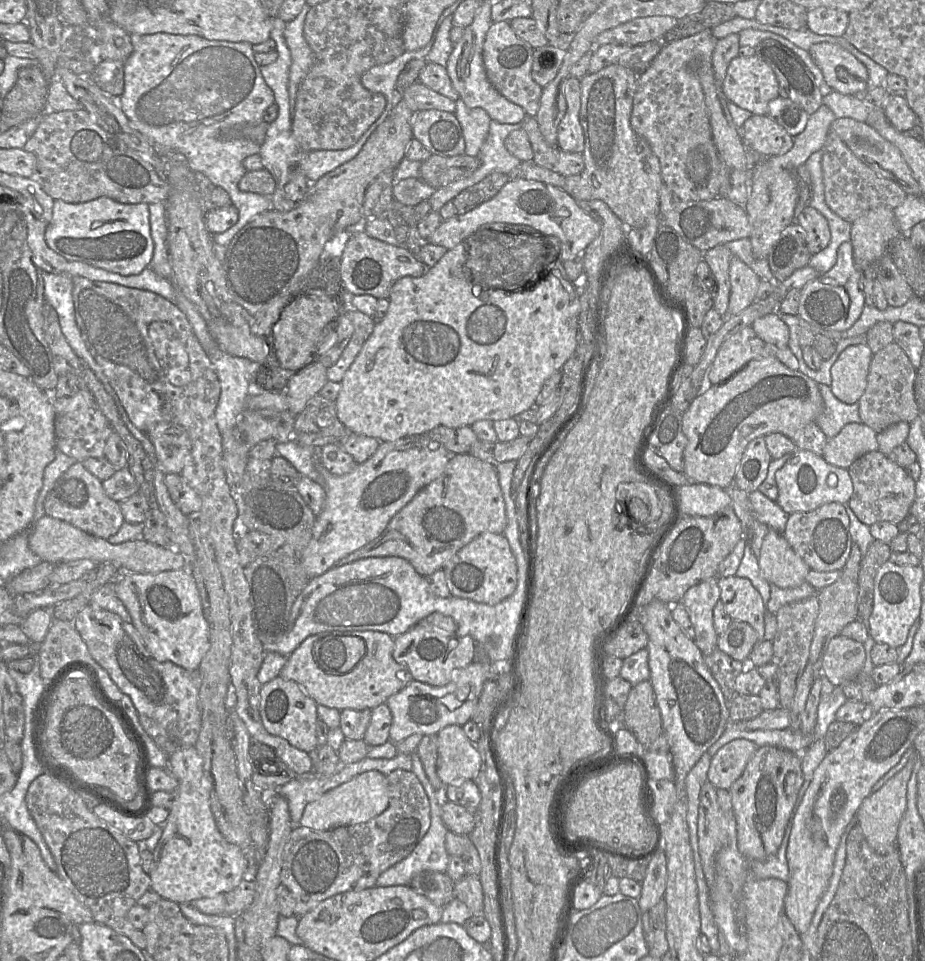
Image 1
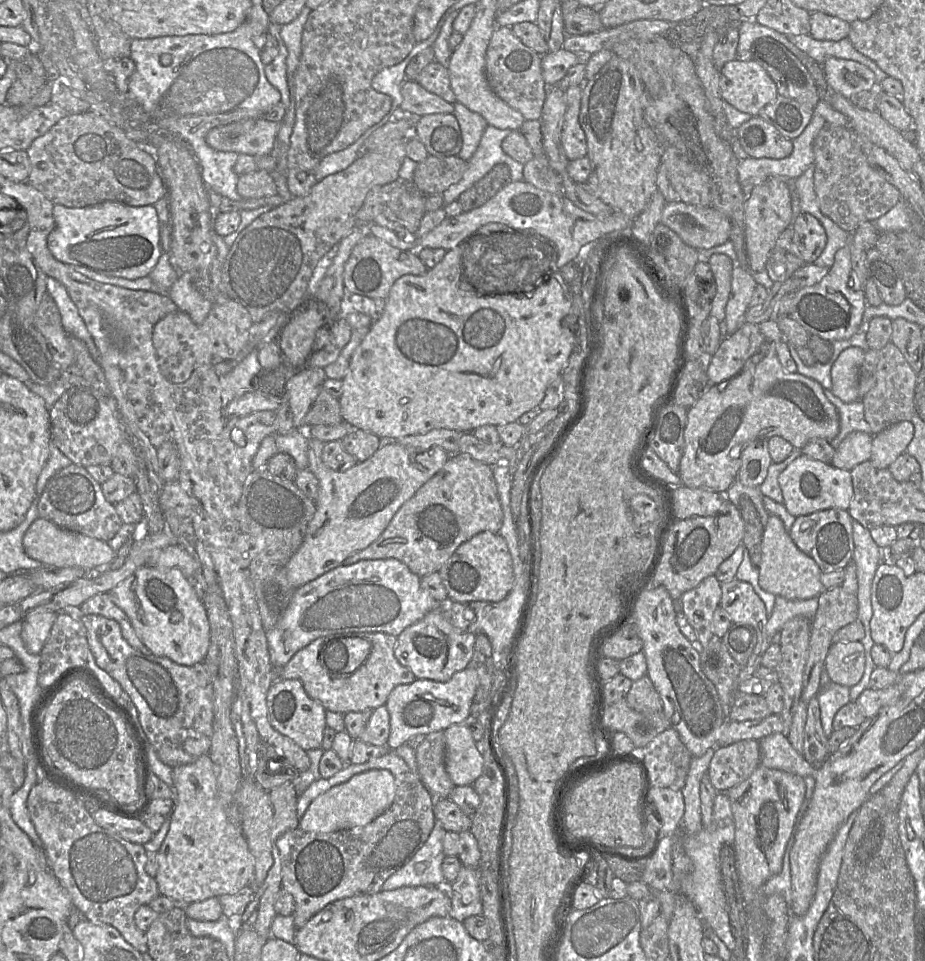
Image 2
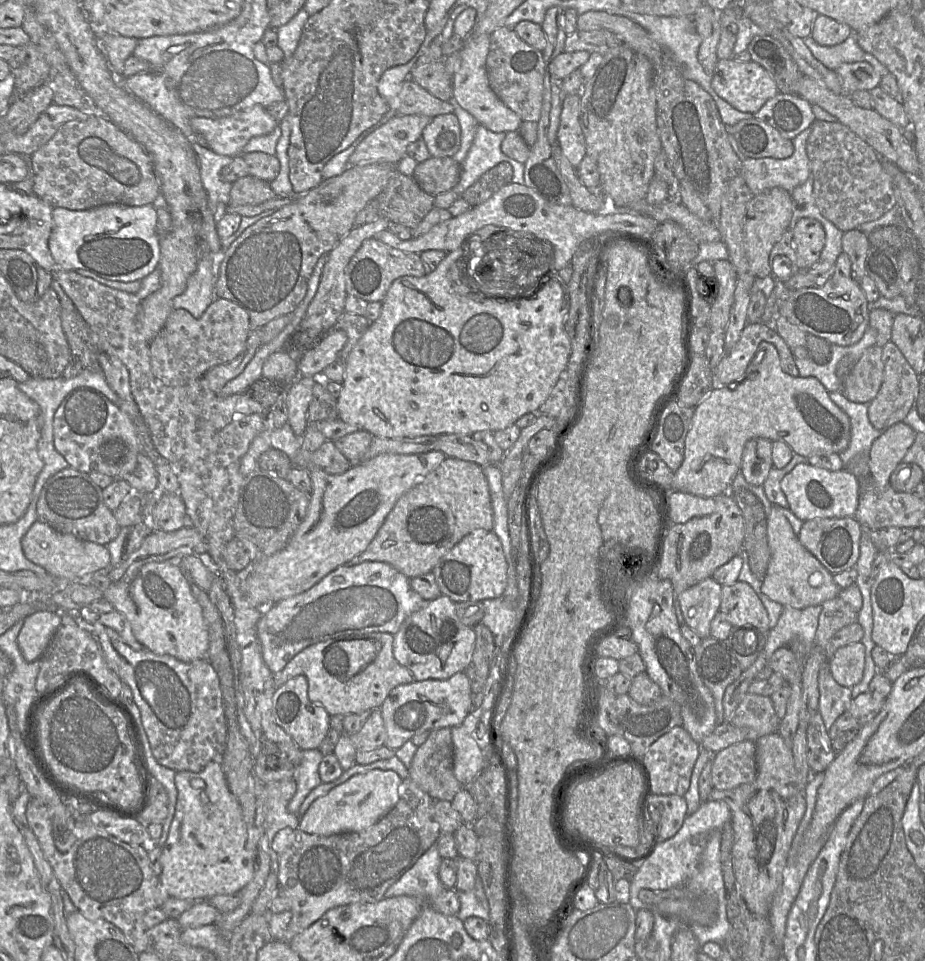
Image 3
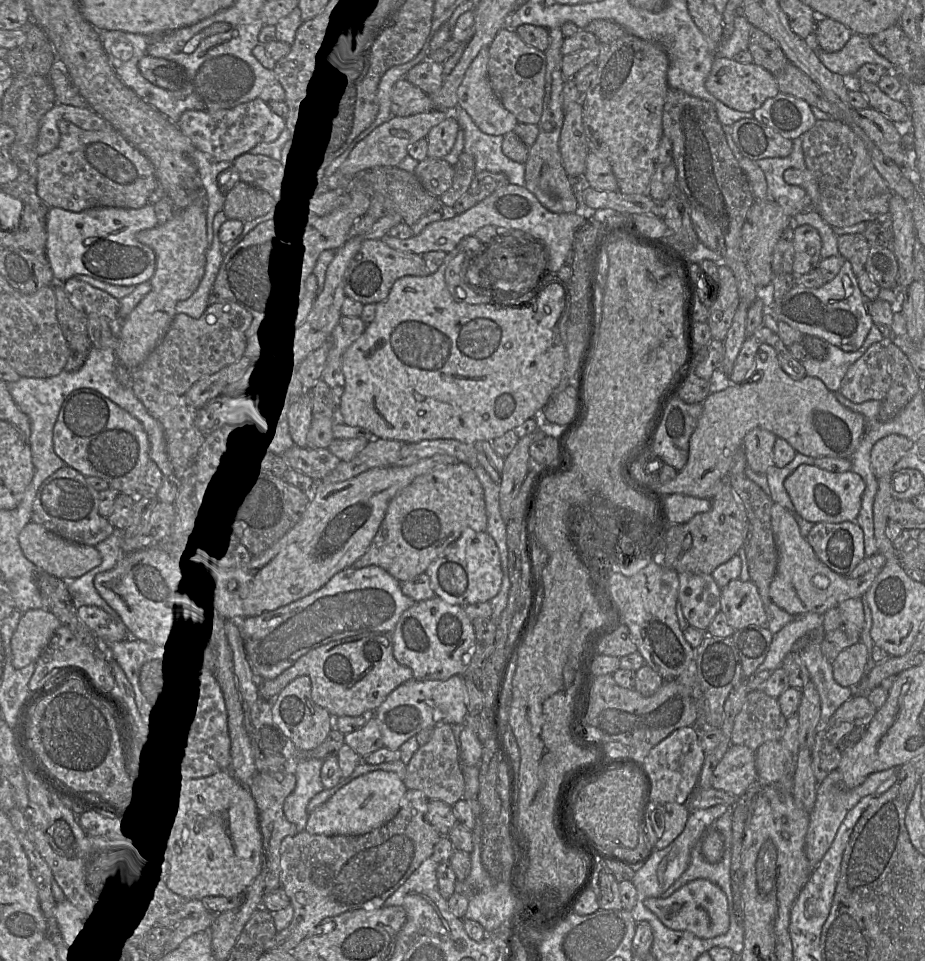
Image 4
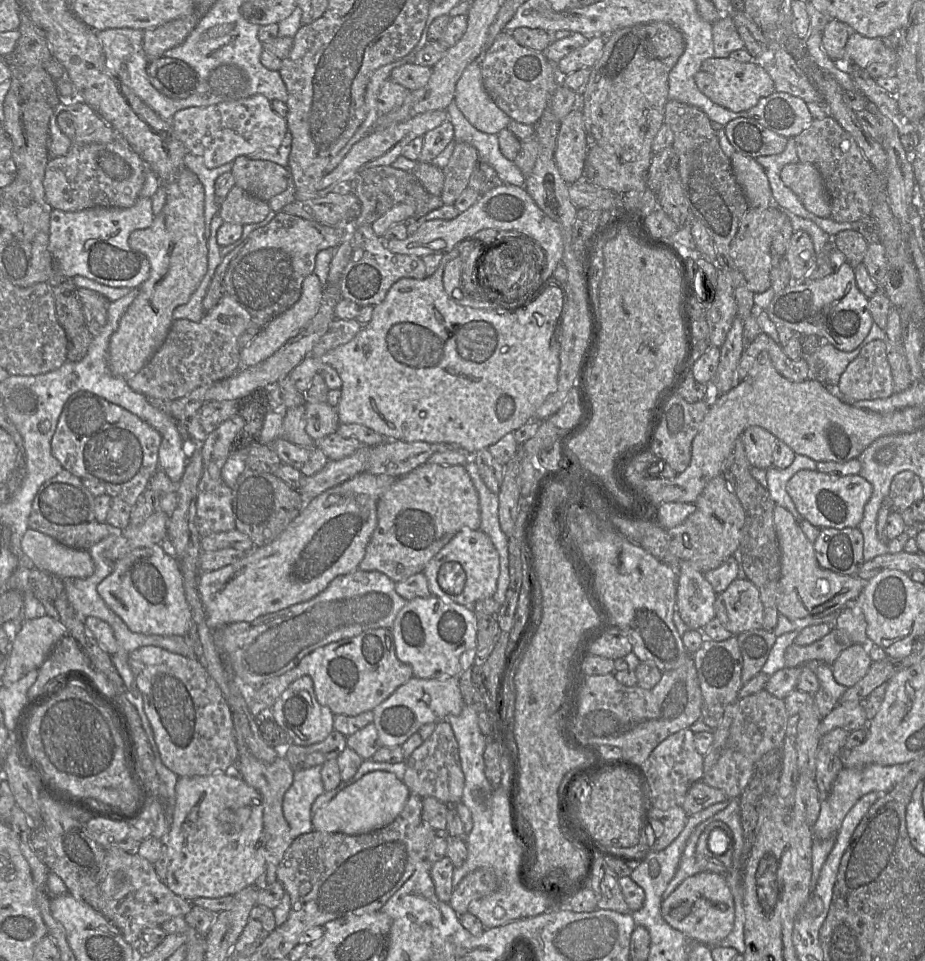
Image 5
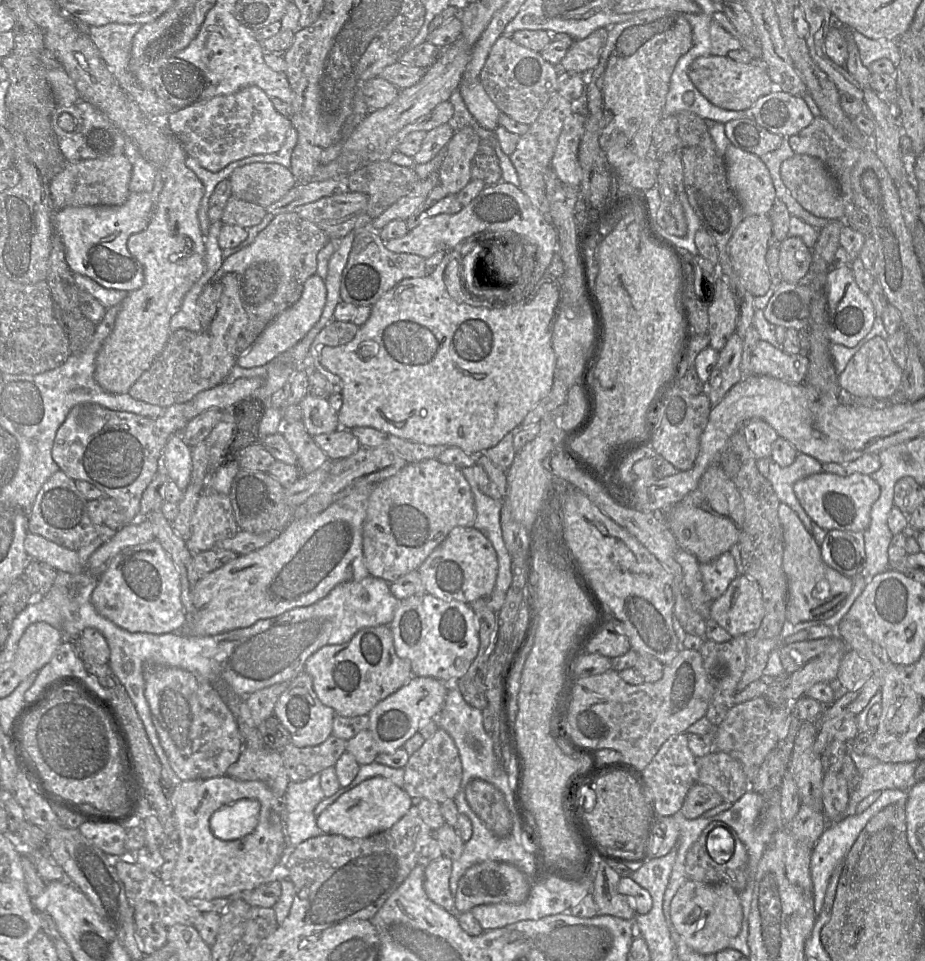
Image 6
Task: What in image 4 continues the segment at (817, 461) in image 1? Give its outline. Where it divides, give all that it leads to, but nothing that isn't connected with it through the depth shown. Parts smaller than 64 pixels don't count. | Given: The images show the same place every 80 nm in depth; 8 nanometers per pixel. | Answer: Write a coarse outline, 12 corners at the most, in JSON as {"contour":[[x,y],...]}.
{"contour":[[799,465],[784,481],[812,523],[855,521],[864,480]]}

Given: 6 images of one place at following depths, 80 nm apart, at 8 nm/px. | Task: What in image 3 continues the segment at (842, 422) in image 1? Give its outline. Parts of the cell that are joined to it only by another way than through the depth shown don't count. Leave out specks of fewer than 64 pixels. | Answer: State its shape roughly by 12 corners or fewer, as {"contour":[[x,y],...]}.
{"contour":[[842,391],[829,397],[850,419],[850,443],[839,455],[862,487],[872,443],[884,431],[869,421],[869,403]]}

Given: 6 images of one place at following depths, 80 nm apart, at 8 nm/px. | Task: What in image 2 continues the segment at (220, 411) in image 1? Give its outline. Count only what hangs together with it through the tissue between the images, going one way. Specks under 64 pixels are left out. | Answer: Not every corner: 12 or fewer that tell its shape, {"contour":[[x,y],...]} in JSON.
{"contour":[[257,350],[219,377],[222,407],[252,391]]}

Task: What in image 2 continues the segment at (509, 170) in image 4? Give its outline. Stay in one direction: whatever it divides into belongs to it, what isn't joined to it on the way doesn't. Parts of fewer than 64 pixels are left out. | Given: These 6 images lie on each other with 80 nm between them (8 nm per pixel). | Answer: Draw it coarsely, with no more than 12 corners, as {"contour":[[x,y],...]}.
{"contour":[[487,126],[462,179],[442,193],[456,201],[497,164],[511,181],[524,180],[524,165],[501,147],[512,131]]}

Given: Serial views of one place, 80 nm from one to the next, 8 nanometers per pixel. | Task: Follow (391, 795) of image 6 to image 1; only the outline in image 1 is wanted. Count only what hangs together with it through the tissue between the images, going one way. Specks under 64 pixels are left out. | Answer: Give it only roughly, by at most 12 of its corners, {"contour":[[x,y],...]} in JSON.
{"contour":[[368,771],[309,803],[300,825],[360,824],[388,805],[386,775]]}

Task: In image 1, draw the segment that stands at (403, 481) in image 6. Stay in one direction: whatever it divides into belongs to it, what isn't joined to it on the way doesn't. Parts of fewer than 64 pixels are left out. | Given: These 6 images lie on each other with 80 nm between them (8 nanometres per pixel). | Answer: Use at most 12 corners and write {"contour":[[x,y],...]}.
{"contour":[[451,455],[378,538],[340,559],[406,559],[427,577],[503,534],[495,465]]}

